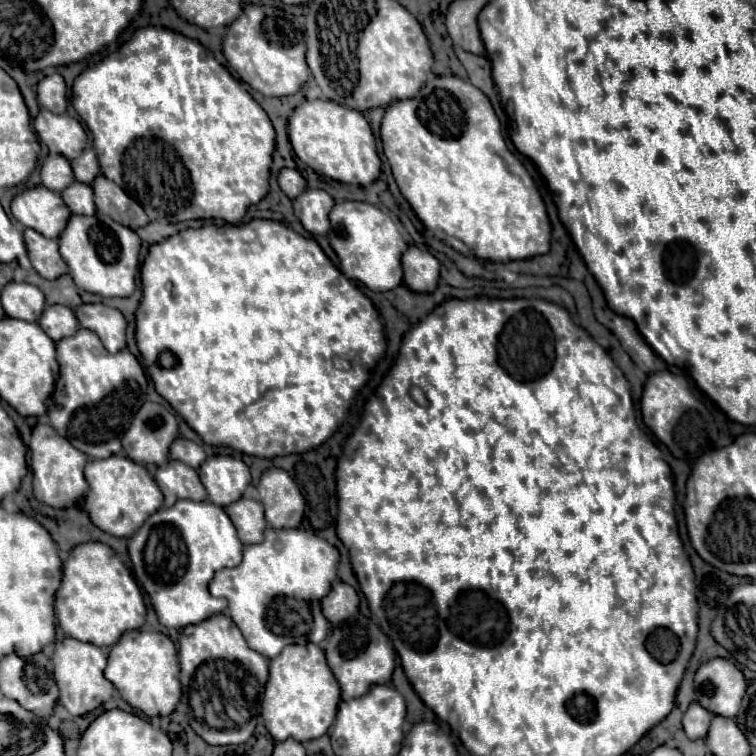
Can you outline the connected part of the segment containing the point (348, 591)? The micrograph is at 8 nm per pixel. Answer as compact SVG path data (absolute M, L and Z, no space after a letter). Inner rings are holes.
M335 580L329 596L323 600L325 618L331 624L339 624L347 620L349 616L353 616L357 610L359 610L359 596L355 588L341 580Z

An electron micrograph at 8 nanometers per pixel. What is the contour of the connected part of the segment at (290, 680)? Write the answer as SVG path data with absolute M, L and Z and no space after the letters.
M291 644L289 648L283 648L281 656L271 660L269 682L261 700L261 714L265 718L265 728L275 738L275 742L283 742L287 738L309 742L321 738L335 722L339 702L339 684L327 666L325 652L319 646Z

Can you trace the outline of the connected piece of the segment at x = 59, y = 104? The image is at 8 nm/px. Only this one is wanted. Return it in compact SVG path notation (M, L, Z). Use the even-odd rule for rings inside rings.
M49 74L39 82L37 90L39 106L47 108L53 114L65 114L67 108L67 86L59 74Z

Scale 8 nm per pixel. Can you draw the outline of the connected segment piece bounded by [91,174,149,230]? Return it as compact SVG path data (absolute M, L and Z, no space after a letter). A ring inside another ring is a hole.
M103 174L97 176L97 180L91 184L95 192L95 204L97 212L107 214L109 218L117 220L119 224L125 224L127 228L141 228L149 222L143 208L129 198L117 184L107 180Z

